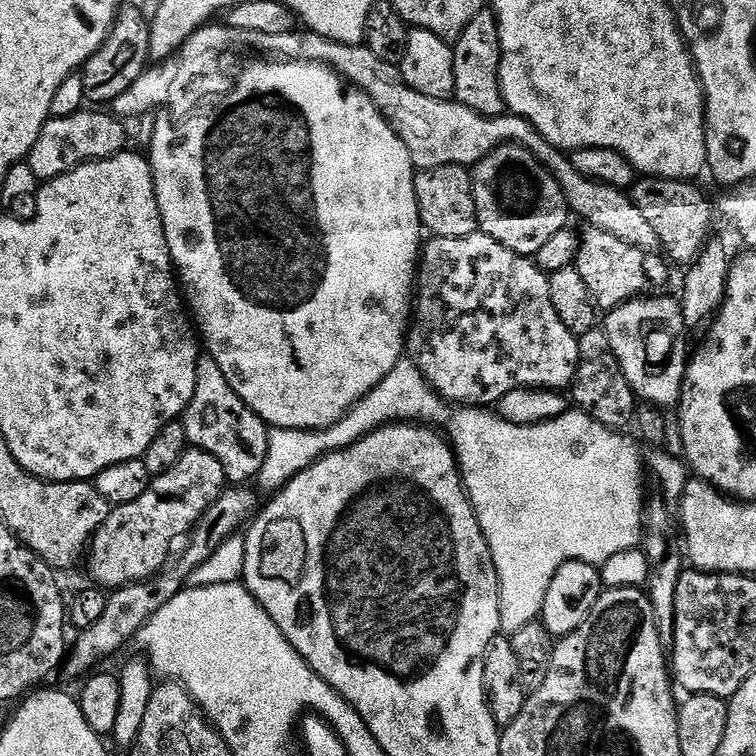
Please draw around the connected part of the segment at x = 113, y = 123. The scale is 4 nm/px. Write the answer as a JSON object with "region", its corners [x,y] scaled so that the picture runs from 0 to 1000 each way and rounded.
{"region":[[[107,146],[95,153],[69,153],[58,163],[58,171],[50,177],[50,188],[45,188],[34,208],[34,214],[40,225],[45,225],[49,238],[62,241],[87,231],[106,217],[139,212],[165,200],[164,169],[159,165],[163,163],[142,147],[116,147],[122,148]]]}

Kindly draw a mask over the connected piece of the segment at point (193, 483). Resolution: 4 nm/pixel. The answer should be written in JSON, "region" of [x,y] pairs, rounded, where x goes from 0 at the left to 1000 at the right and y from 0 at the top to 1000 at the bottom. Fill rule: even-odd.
{"region":[[[263,595],[245,597],[231,618],[210,626],[197,639],[196,649],[190,651],[188,659],[149,671],[144,676],[143,689],[127,702],[114,730],[114,746],[116,741],[116,757],[123,767],[120,771],[138,780],[160,780],[173,772],[200,769],[224,745],[229,734],[228,718],[238,713],[242,716],[263,694],[265,687],[274,680],[275,671],[295,655],[298,647],[296,623],[288,606]]]}

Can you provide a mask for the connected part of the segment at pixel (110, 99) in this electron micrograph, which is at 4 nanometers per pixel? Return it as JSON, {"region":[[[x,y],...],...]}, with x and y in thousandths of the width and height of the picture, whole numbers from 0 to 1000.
{"region":[[[160,9],[143,52],[108,91],[112,134],[122,140],[147,140],[157,127],[167,124],[167,119],[172,119],[172,114],[177,114],[177,108],[197,89],[196,73],[201,67],[204,60],[197,22],[190,22],[185,11]]]}

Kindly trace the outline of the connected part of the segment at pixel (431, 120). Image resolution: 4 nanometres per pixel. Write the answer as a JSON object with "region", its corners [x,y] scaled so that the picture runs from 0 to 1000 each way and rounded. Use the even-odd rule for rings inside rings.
{"region":[[[439,58],[439,82],[437,90],[446,101],[454,103],[464,115],[483,122],[495,135],[499,146],[508,152],[508,160],[526,177],[537,193],[546,218],[557,229],[578,225],[619,225],[623,217],[640,212],[655,196],[665,190],[689,190],[704,206],[710,206],[713,216],[724,222],[731,235],[743,246],[743,257],[751,269],[751,279],[779,302],[802,304],[802,310],[828,320],[858,336],[874,332],[870,310],[856,288],[844,278],[840,265],[829,253],[800,243],[791,243],[765,230],[755,210],[742,197],[735,196],[700,159],[688,153],[668,151],[664,153],[635,153],[607,135],[575,132],[563,124],[553,124],[534,107],[534,97],[525,86],[505,82],[484,61],[463,58]]]}

